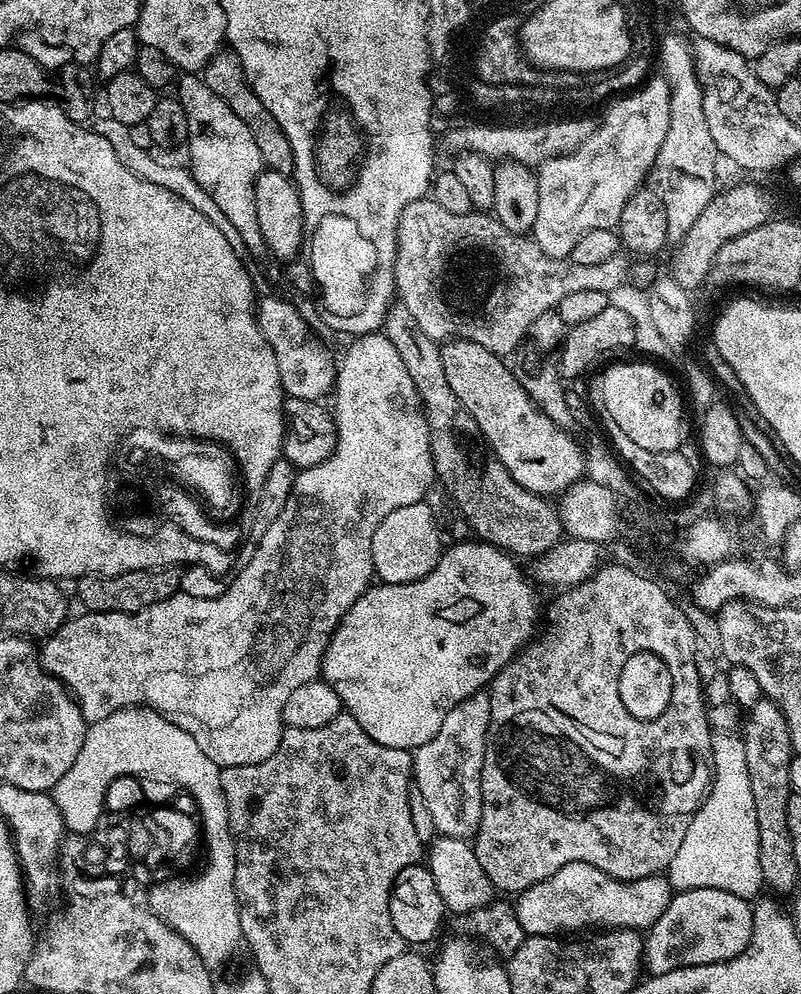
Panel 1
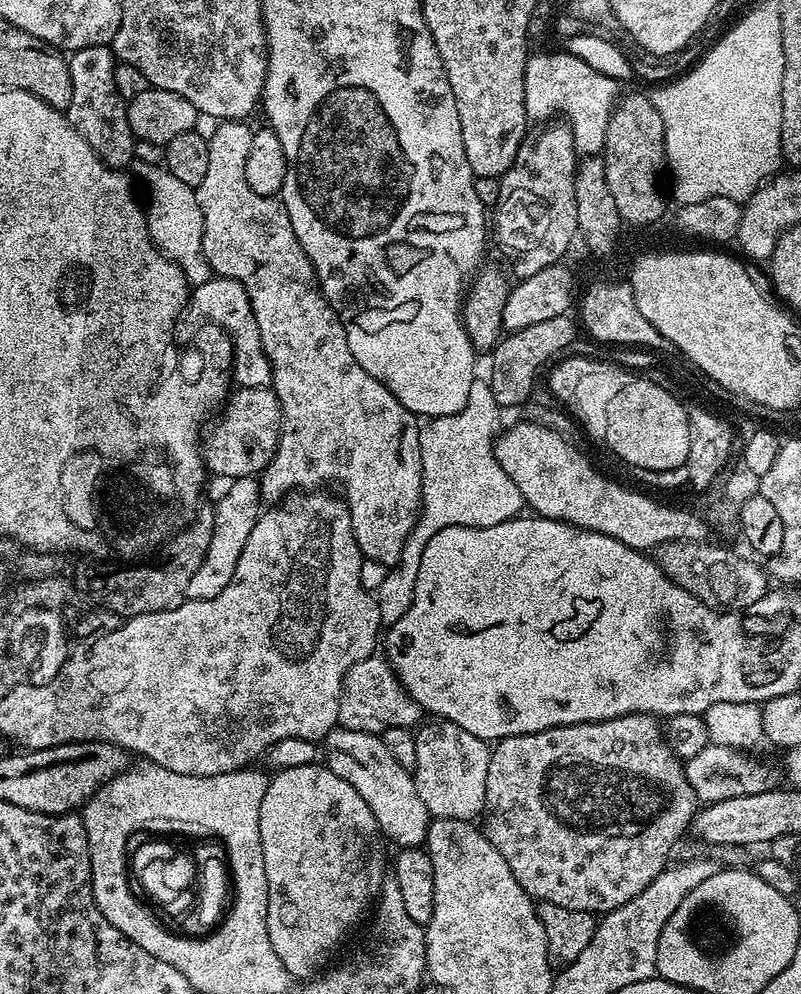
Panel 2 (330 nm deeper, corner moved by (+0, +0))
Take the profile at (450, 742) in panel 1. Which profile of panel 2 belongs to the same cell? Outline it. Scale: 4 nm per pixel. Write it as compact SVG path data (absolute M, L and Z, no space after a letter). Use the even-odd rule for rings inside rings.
M448 720L428 723L432 724L425 723L419 729L421 732L415 733L418 758L414 779L418 798L422 798L426 810L433 817L471 821L481 815L484 807L489 745L470 734L470 730L462 730L462 726L452 724Z

